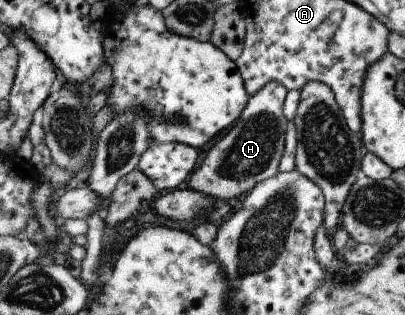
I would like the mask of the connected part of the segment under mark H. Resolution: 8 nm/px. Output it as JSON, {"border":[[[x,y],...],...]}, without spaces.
{"border":[[[270,80],[253,96],[249,96],[232,127],[219,137],[204,155],[202,163],[191,173],[187,187],[204,192],[212,199],[232,199],[248,193],[260,180],[274,177],[283,152],[283,137],[287,124],[282,113],[286,92],[281,83]]]}

